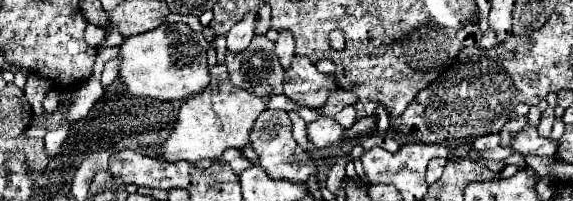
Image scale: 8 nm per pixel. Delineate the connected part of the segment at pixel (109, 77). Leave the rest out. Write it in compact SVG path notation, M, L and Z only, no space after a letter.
M111 59L111 61L107 61L107 65L105 65L105 69L103 69L101 85L107 89L107 87L115 81L115 75L117 75L117 59Z

